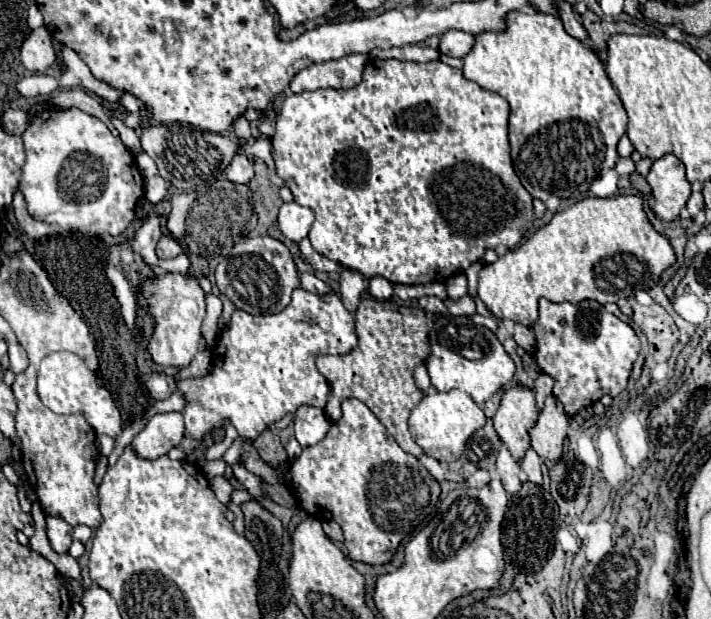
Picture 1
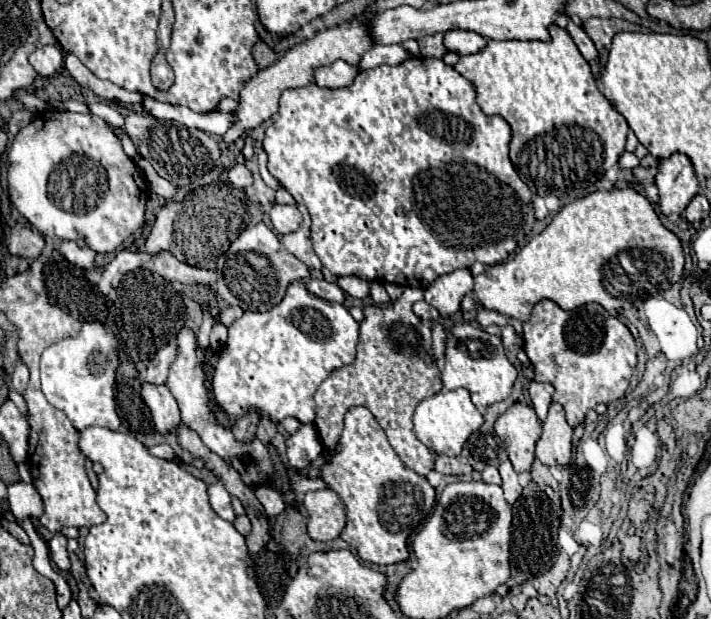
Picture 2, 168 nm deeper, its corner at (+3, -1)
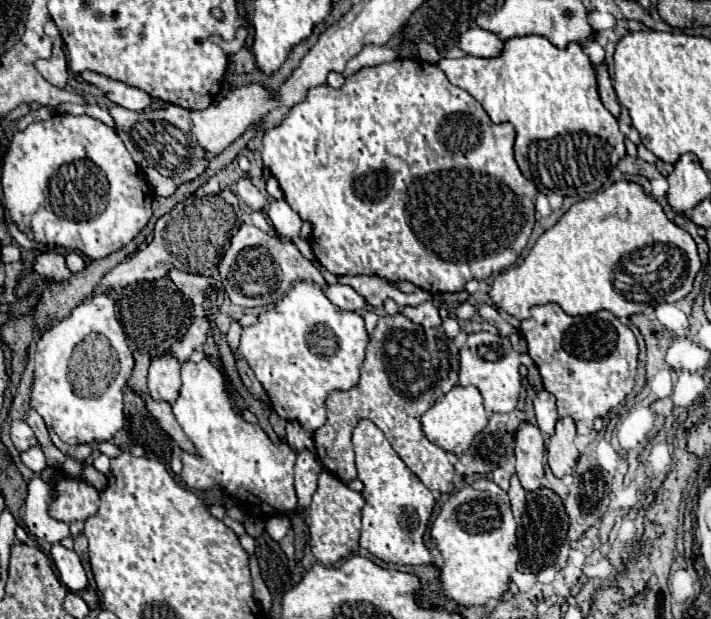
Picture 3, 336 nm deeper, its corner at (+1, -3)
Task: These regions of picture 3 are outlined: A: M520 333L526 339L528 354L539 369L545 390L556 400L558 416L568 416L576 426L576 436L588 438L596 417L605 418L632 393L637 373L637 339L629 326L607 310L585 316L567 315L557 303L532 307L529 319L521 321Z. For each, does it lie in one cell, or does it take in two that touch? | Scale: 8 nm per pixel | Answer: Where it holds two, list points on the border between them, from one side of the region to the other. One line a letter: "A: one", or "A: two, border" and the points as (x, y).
A: one

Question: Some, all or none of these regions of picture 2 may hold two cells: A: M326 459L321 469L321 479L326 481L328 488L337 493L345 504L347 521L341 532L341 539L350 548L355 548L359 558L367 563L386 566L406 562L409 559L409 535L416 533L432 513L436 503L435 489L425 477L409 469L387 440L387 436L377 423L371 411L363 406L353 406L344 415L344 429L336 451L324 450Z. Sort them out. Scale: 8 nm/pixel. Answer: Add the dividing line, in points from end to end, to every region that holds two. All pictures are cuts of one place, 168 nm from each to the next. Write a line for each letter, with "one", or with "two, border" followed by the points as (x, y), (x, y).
A: one

